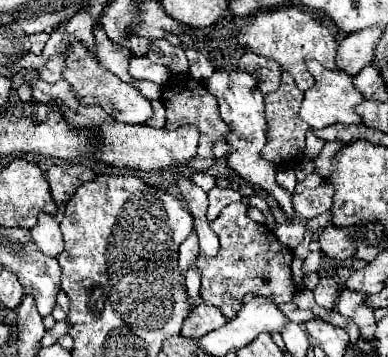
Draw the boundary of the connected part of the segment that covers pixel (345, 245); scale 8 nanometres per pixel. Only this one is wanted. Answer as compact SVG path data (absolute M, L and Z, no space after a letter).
M330 224L328 228L324 228L324 230L320 232L318 242L320 242L320 246L322 246L322 252L324 252L328 258L344 260L344 258L350 258L350 256L356 254L356 246L354 246L354 242L348 238L348 228L342 228L342 226Z

